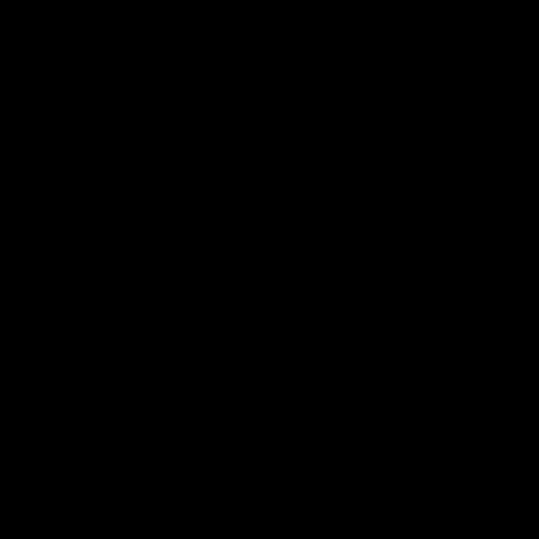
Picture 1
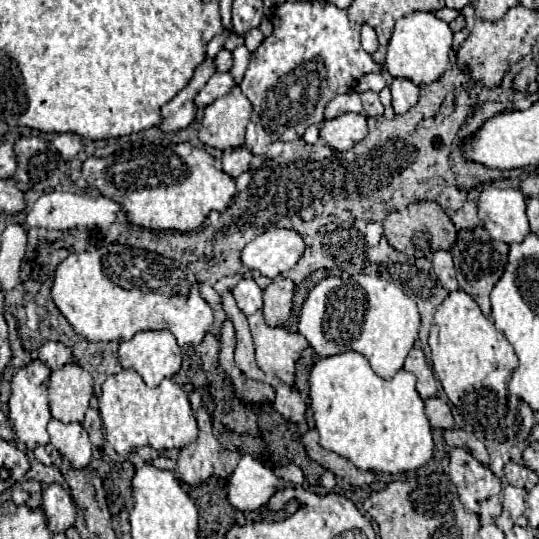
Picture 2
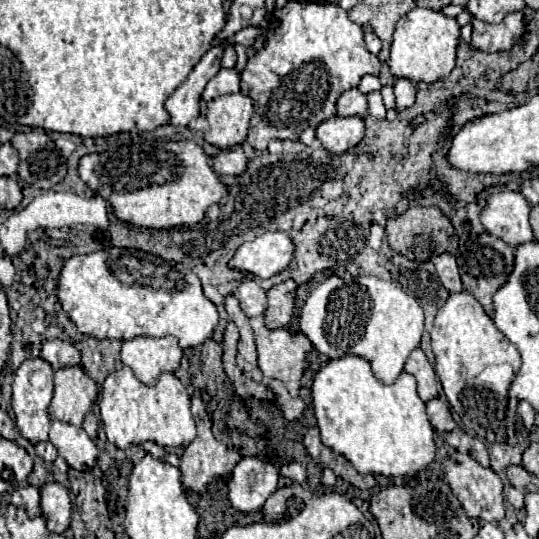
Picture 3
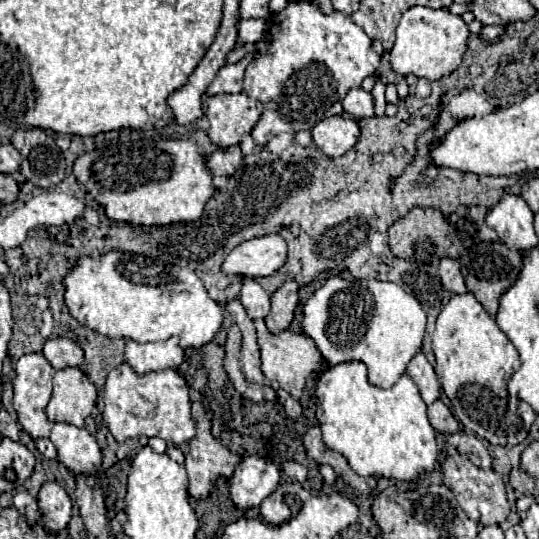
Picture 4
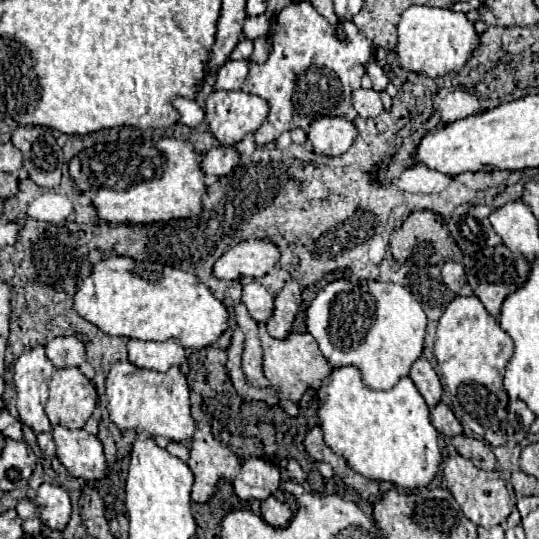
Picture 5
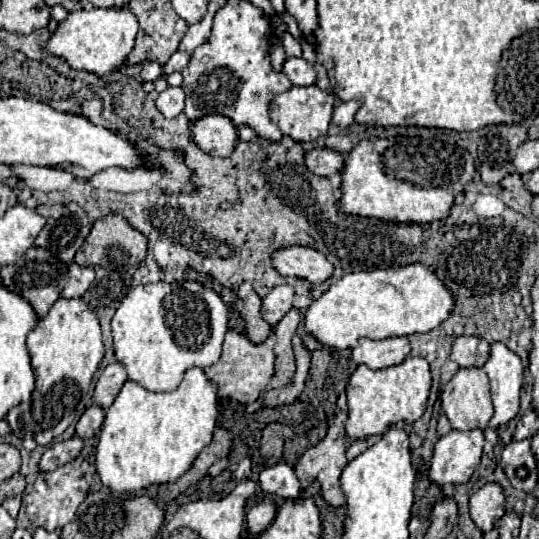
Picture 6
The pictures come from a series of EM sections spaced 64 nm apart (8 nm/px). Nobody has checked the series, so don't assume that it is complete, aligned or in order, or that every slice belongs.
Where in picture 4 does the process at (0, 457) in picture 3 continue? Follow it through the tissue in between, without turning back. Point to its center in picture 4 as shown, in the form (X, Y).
(14, 463)

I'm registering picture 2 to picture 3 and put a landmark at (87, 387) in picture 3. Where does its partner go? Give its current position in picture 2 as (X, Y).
(87, 387)

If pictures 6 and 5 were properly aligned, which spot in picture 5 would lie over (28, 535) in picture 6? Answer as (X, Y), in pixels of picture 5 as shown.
(510, 535)

